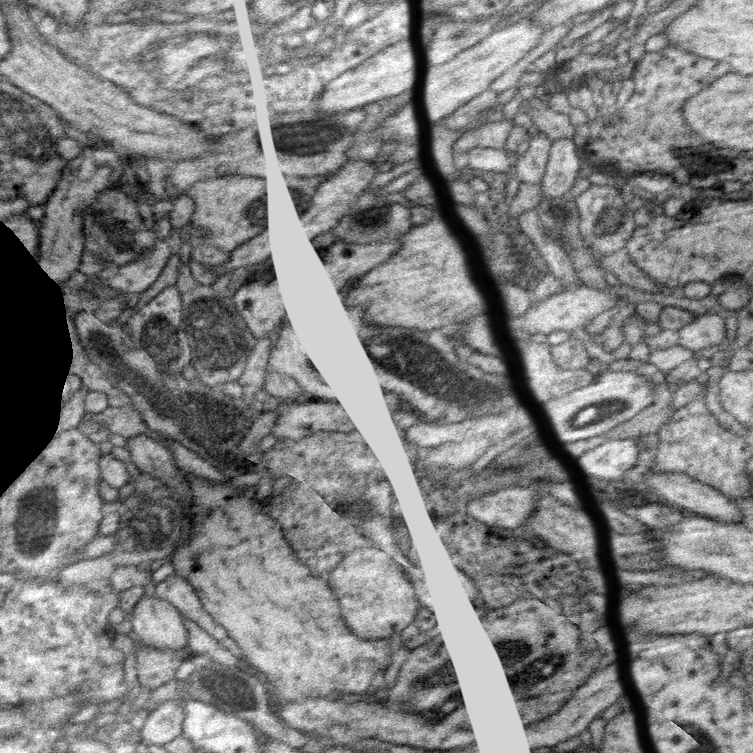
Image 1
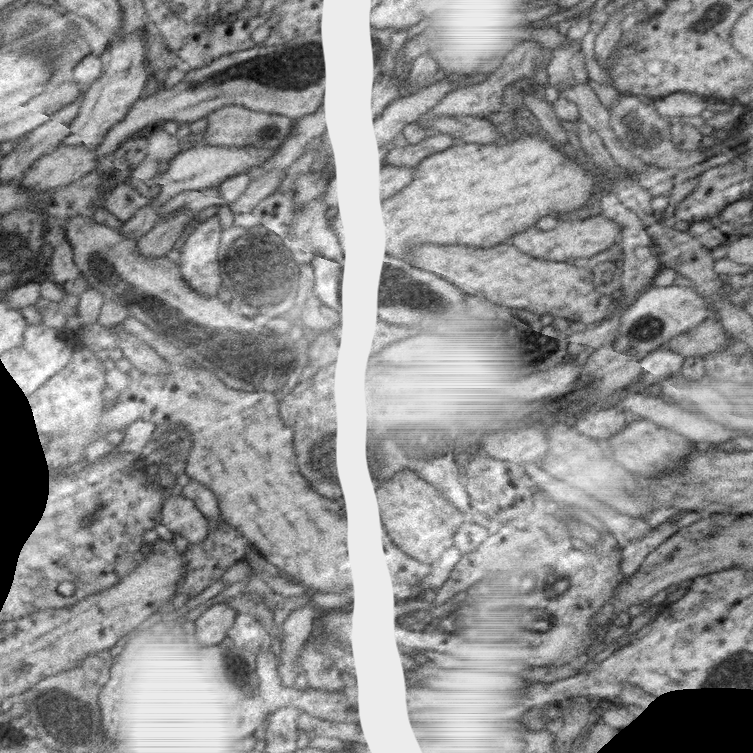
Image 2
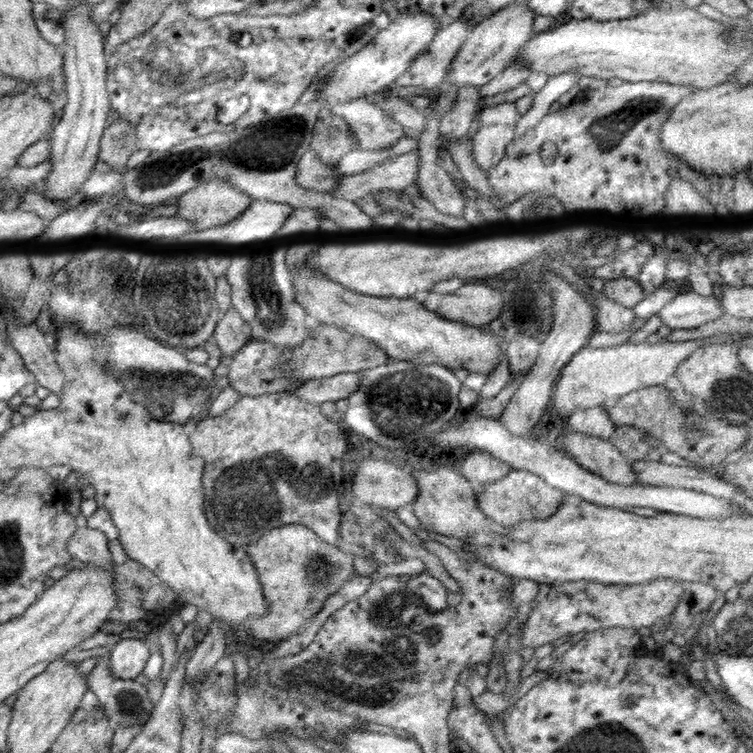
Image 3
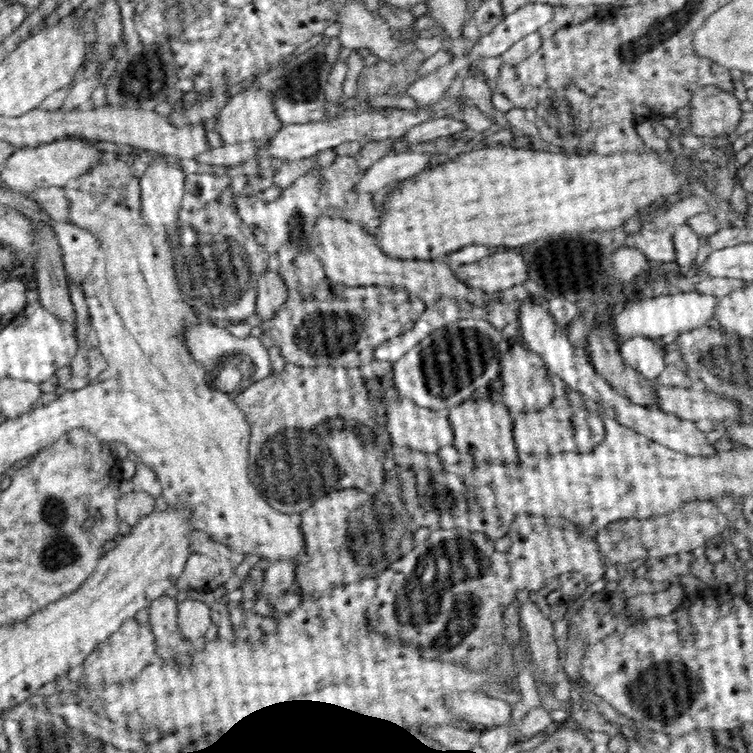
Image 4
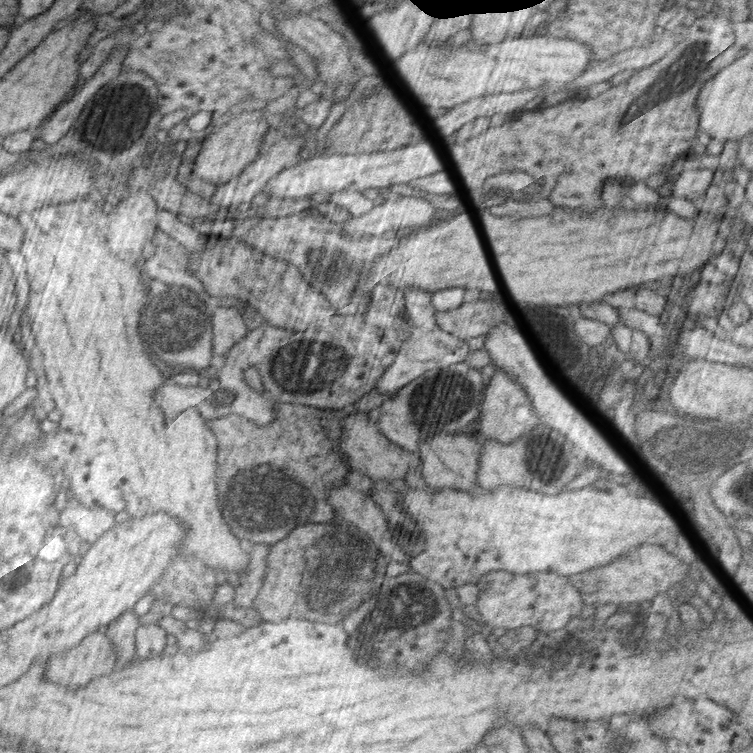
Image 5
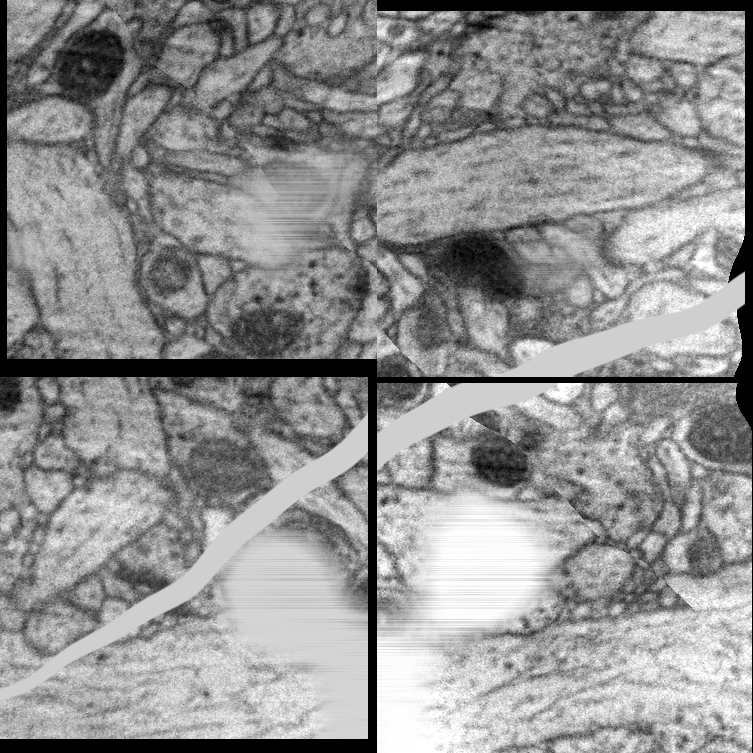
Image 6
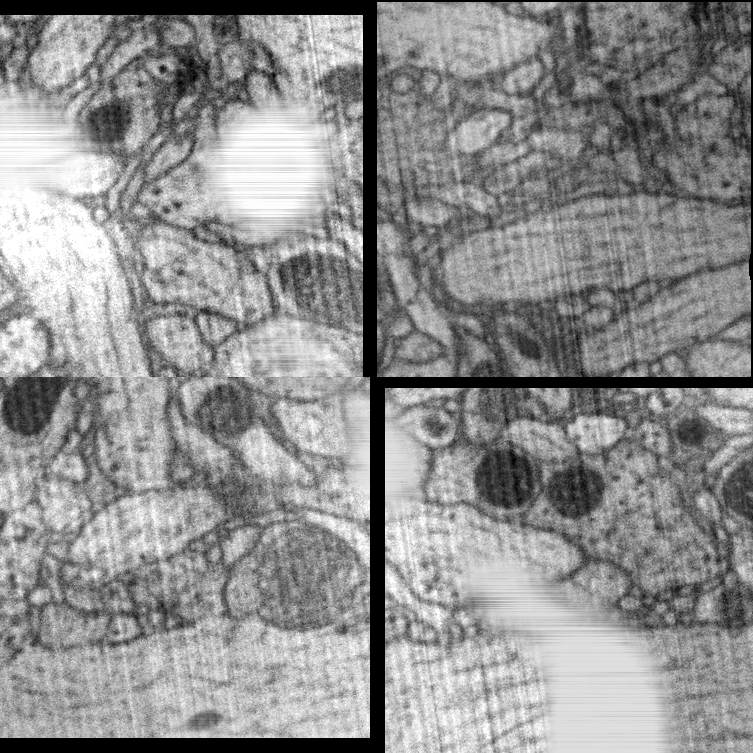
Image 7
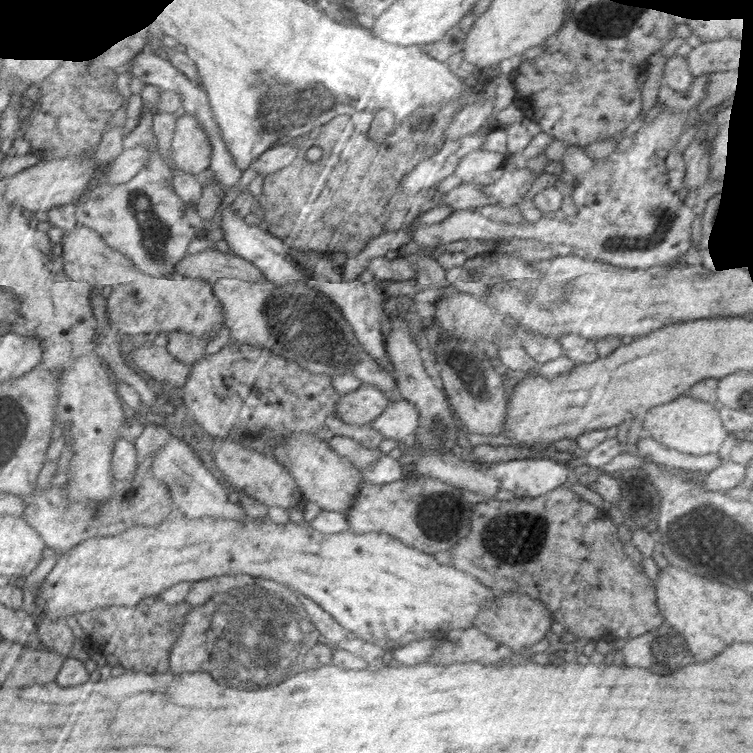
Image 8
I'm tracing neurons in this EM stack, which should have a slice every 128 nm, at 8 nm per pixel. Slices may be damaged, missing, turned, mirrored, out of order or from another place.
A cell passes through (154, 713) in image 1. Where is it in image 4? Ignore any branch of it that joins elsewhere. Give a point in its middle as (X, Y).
(195, 616)

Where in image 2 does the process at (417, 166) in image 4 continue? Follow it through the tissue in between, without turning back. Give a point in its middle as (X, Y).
(391, 180)

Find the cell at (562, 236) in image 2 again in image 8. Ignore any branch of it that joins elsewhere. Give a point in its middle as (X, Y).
(366, 404)

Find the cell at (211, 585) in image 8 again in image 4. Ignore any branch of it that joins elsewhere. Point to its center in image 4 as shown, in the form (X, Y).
(279, 578)

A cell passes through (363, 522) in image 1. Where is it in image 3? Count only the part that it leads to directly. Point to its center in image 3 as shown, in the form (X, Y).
(269, 461)

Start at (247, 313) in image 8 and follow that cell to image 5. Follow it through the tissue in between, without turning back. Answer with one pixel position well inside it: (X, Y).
(335, 265)

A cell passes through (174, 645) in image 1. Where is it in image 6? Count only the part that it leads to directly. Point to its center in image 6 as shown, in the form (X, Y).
(46, 489)

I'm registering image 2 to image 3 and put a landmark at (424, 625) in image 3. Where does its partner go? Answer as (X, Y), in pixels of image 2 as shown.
(549, 568)

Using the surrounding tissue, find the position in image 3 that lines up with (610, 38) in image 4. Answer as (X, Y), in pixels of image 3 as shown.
(587, 119)

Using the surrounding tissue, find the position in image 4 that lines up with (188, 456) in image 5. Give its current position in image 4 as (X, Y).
(216, 427)

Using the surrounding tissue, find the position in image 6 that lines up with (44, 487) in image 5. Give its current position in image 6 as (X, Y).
(27, 439)

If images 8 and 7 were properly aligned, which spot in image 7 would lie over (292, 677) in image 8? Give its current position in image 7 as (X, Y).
(344, 615)

